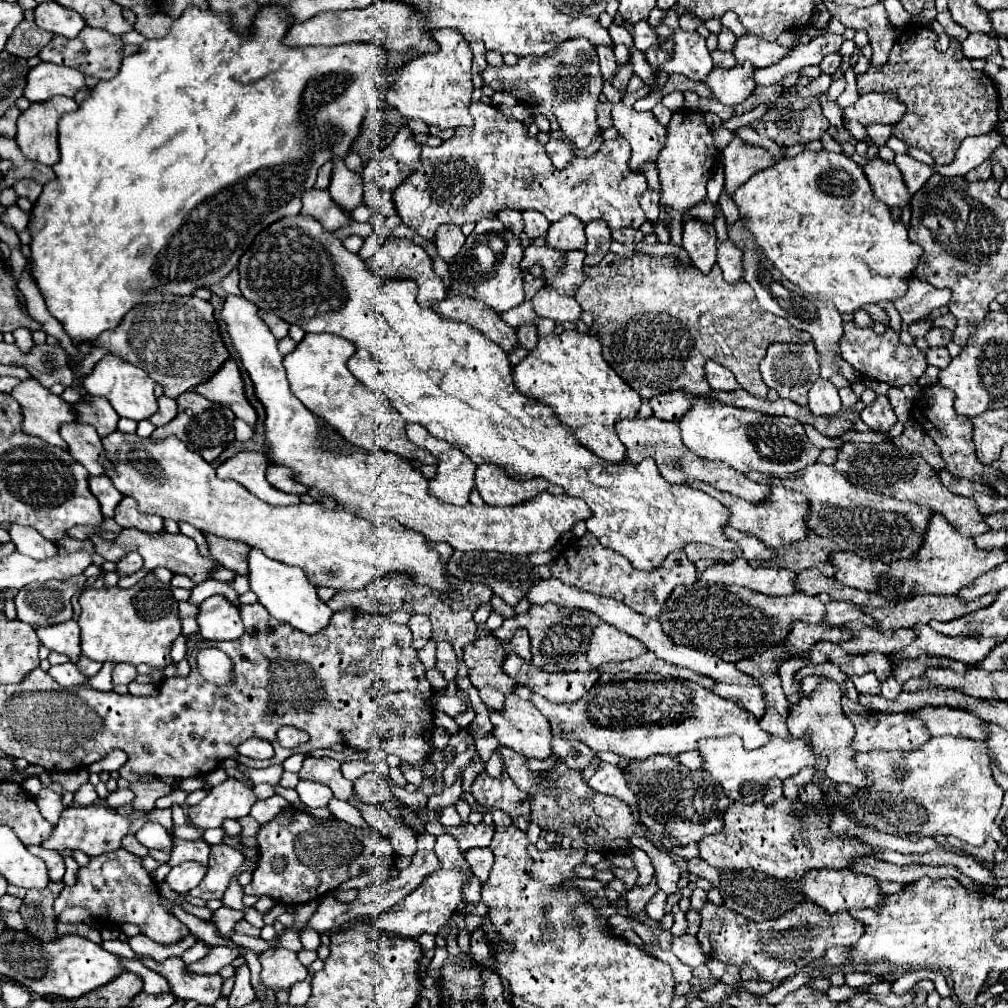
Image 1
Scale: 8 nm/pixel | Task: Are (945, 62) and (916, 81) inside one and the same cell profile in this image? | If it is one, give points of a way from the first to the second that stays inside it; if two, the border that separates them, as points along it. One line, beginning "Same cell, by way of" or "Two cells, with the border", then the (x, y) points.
Same cell, by way of (931, 73)

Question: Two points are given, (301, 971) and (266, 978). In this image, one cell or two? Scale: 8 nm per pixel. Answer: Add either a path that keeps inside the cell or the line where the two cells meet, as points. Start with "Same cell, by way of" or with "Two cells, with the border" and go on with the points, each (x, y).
Same cell, by way of (283, 977)

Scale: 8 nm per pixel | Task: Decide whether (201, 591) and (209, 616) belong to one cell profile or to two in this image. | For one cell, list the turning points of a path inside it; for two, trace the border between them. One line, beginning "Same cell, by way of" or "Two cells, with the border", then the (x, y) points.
Two cells, with the border (199, 605), (204, 599), (208, 599), (212, 595), (224, 595), (233, 605), (239, 607)

